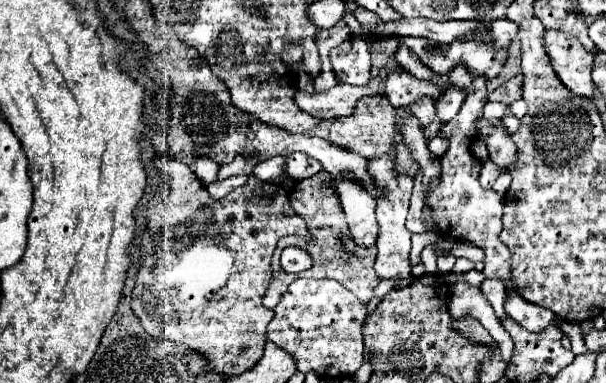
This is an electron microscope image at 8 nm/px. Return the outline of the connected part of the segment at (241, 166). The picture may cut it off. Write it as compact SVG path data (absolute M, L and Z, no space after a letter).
M238 155L232 163L220 167L218 179L226 179L226 177L232 177L232 175L250 175L252 169L254 169L254 165L256 165L256 159L254 157L244 159L243 155Z

